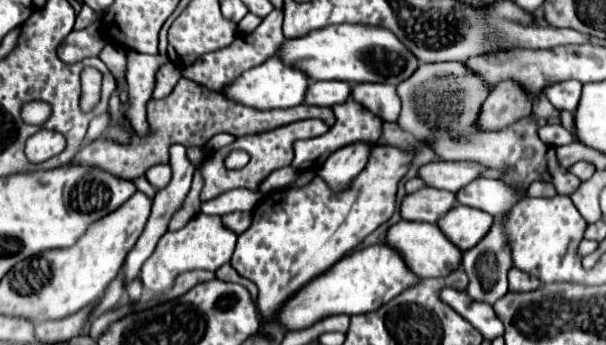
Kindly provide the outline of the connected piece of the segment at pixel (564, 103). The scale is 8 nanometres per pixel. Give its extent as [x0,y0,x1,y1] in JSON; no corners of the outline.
[544,80,582,110]

